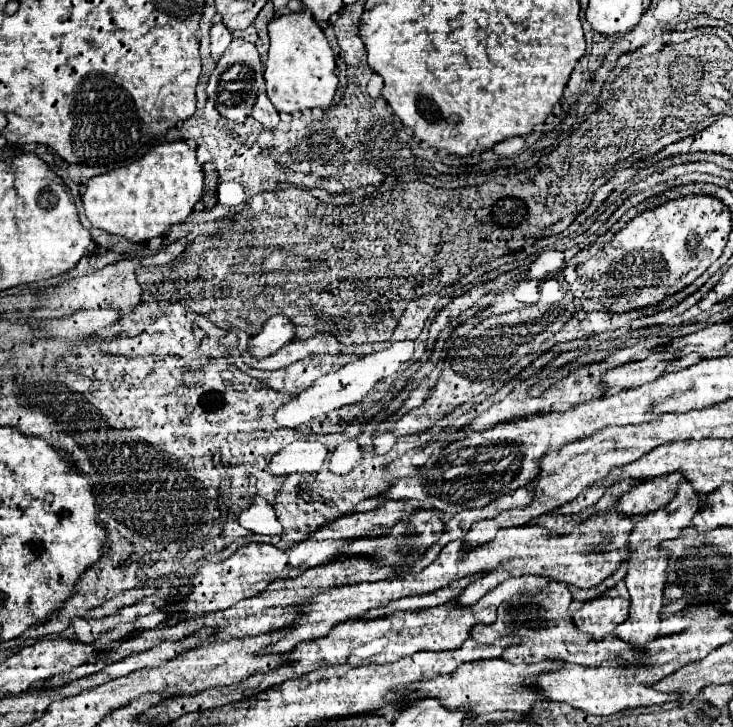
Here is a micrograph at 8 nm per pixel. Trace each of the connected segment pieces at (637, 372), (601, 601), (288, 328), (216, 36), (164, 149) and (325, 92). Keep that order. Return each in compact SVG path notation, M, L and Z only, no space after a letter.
M649 352L647 358L637 362L627 362L623 366L611 368L605 372L601 382L609 390L629 390L643 386L647 382L653 382L661 374L665 374L667 364L673 360L673 354L661 354L661 352Z
M601 596L585 602L573 614L573 620L581 632L589 632L595 638L603 638L611 634L621 622L625 622L627 616L629 616L629 600Z
M273 316L265 322L263 330L249 340L247 352L253 354L257 360L275 354L281 346L291 342L295 336L295 326L287 316Z
M215 22L215 26L211 28L211 54L215 60L225 52L225 46L229 46L231 40L233 40L231 30L223 22Z
M177 140L177 142L151 146L137 162L129 166L109 170L105 174L89 178L83 190L83 206L85 206L85 214L89 222L95 228L105 230L109 234L123 236L131 242L147 242L149 238L165 236L173 224L183 222L191 214L193 206L199 202L201 194L203 194L203 170L197 164L195 150L189 148L185 142Z
M301 10L273 18L267 24L267 32L271 46L265 62L265 82L267 96L273 106L287 114L309 108L329 108L339 82L335 74L335 54L313 20L313 14L309 14L309 10Z

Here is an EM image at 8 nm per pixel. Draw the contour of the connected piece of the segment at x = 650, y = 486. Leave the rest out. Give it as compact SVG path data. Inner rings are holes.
M673 472L673 474L667 474L667 476L657 476L657 478L651 478L651 480L645 480L637 486L633 486L629 492L625 492L621 498L619 498L619 510L623 514L647 514L647 512L655 512L663 506L667 506L675 494L677 494L677 488L679 484L683 482L683 474L681 472Z

